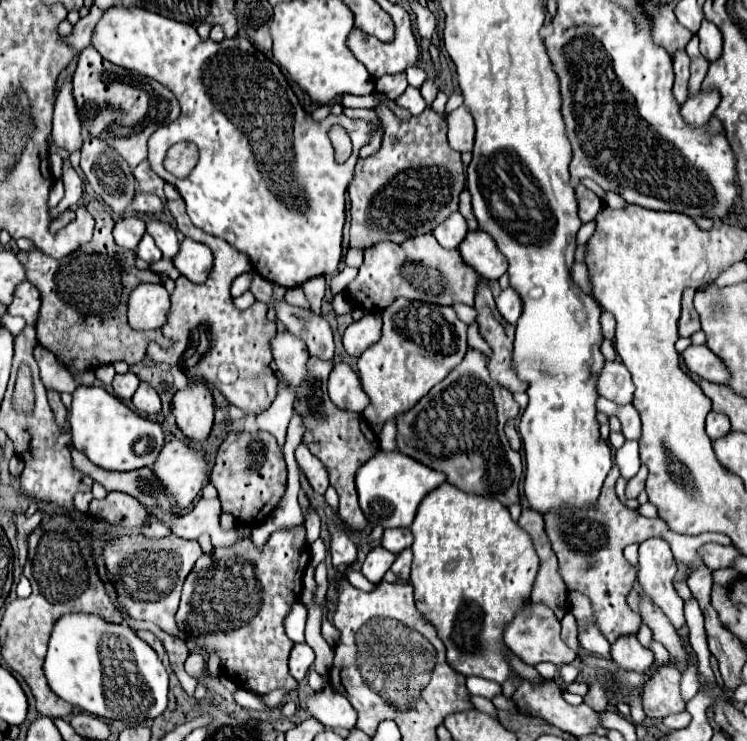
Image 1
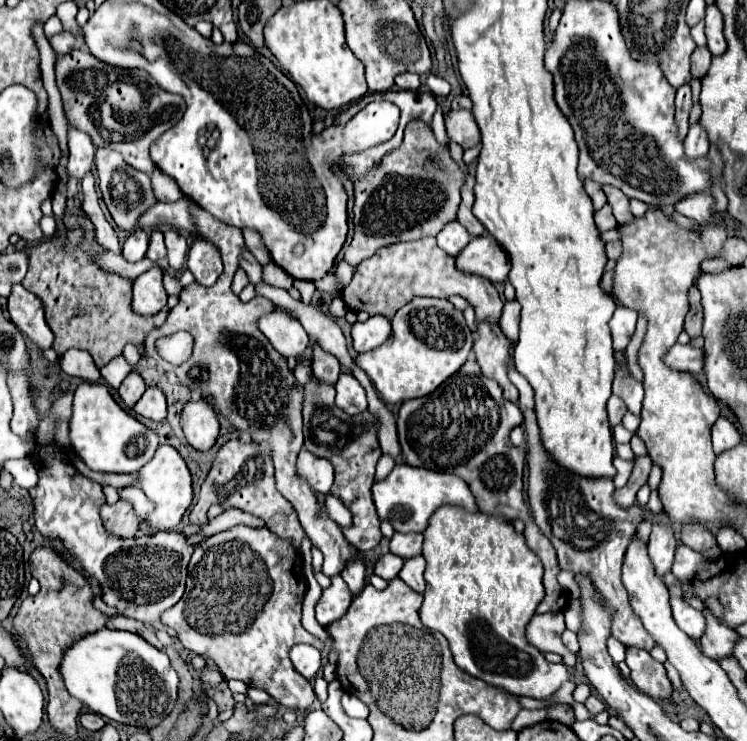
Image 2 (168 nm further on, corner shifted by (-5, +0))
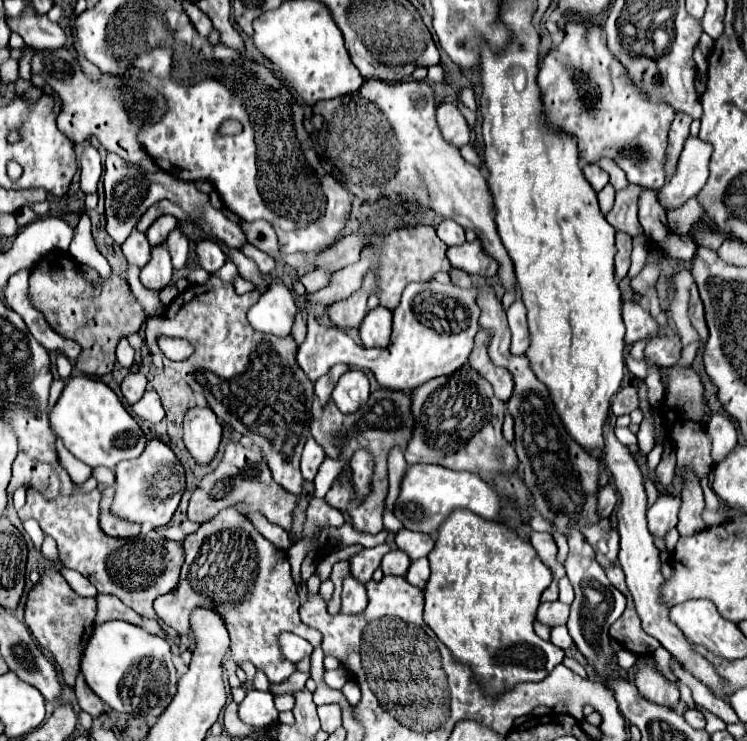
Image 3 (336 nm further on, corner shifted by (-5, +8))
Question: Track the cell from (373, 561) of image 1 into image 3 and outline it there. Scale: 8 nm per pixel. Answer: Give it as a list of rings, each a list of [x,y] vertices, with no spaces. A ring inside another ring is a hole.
[[[400,549],[390,551],[382,557],[384,575],[406,575],[408,567],[410,567],[410,557]]]

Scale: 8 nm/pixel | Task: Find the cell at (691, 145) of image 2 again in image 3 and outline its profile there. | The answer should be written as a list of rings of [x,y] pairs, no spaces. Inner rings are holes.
[[[688,137],[676,167],[676,175],[666,181],[660,191],[660,201],[670,207],[682,207],[690,197],[696,197],[708,179],[708,161],[712,145],[700,137]]]

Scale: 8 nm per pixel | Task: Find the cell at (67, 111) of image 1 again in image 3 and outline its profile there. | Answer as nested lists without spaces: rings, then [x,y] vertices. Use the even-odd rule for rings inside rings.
[[[86,147],[82,151],[80,157],[80,187],[84,193],[94,193],[98,179],[102,173],[102,165],[100,165],[100,155],[96,151],[96,147]]]

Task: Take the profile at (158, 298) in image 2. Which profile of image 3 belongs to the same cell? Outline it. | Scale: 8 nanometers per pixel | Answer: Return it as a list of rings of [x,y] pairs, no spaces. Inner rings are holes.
[[[158,245],[152,249],[152,259],[142,267],[140,281],[150,291],[162,291],[172,277],[172,263],[168,249],[164,245]]]

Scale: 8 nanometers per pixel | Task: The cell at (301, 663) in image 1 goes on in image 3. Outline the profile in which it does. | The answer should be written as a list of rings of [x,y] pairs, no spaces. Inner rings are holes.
[[[282,633],[280,635],[280,649],[282,649],[284,657],[290,659],[292,663],[300,663],[302,659],[312,655],[312,645],[294,633]]]

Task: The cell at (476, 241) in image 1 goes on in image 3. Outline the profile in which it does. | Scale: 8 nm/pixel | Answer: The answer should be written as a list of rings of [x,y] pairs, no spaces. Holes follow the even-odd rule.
[[[474,239],[472,243],[464,243],[464,245],[458,245],[458,247],[448,247],[448,253],[446,257],[450,259],[452,267],[456,269],[464,269],[466,273],[470,275],[478,275],[478,277],[492,277],[498,273],[498,263],[494,257],[490,257],[480,239]]]

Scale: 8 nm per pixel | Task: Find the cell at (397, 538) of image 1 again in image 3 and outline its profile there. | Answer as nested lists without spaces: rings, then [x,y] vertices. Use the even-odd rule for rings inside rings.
[[[400,529],[396,533],[396,545],[414,561],[426,557],[434,549],[434,537],[428,533],[414,533],[408,529]]]

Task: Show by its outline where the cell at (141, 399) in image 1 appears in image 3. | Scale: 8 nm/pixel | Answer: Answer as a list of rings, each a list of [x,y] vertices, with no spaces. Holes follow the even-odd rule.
[[[148,389],[144,393],[144,397],[132,405],[132,411],[142,417],[144,421],[150,421],[150,423],[158,423],[164,419],[164,409],[162,409],[162,403],[160,403],[160,397],[154,389]]]

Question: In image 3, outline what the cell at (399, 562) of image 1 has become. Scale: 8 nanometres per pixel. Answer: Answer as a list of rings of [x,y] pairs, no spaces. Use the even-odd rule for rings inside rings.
[[[424,557],[424,559],[416,559],[416,561],[412,561],[412,565],[410,565],[408,573],[406,573],[406,579],[408,579],[408,583],[412,583],[414,587],[420,587],[420,589],[424,589],[424,585],[426,585],[428,577],[430,577],[428,559]]]

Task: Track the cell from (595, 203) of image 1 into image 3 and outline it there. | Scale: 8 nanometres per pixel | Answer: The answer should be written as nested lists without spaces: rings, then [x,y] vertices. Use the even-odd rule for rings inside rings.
[[[582,163],[582,171],[588,179],[588,183],[592,185],[592,189],[598,193],[606,183],[608,183],[608,175],[598,167],[598,165],[592,165],[592,163]]]

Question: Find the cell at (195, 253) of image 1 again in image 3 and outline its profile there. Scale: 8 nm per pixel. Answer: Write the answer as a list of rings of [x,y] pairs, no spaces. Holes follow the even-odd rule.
[[[202,239],[196,245],[196,259],[200,263],[200,267],[208,273],[216,273],[224,263],[226,263],[226,255],[220,249],[220,245],[212,239]]]

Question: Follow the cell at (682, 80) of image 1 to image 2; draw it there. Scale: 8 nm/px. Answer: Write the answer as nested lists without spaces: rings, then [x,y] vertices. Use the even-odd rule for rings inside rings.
[[[682,85],[676,91],[676,125],[678,125],[678,139],[684,141],[688,133],[688,113],[692,107],[692,89],[690,85]]]

